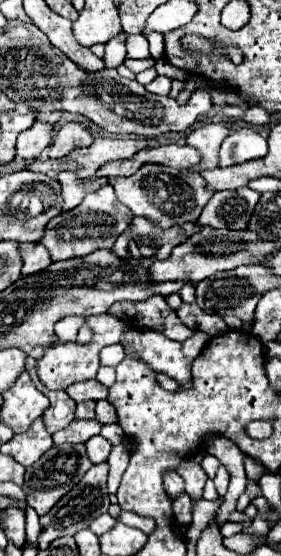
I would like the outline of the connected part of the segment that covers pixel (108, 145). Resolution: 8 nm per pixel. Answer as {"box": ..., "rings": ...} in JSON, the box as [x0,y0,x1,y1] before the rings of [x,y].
{"box":[27,137,149,179],"rings":[[[95,137],[91,147],[75,149],[67,157],[61,159],[37,159],[31,165],[27,165],[29,171],[39,171],[55,179],[59,171],[73,171],[79,179],[91,179],[95,171],[117,159],[129,159],[137,151],[145,149],[149,145],[147,139],[109,139],[109,137]]]}

